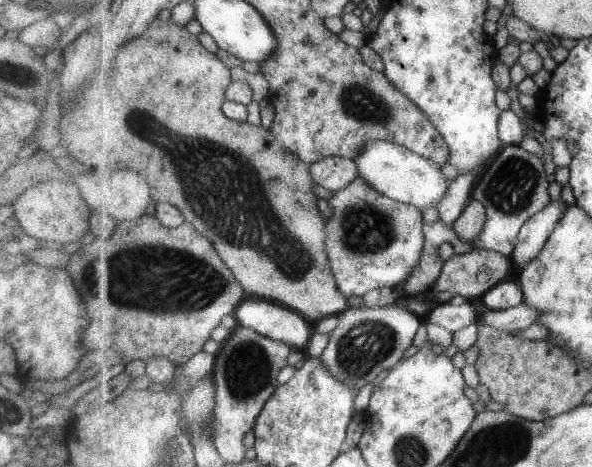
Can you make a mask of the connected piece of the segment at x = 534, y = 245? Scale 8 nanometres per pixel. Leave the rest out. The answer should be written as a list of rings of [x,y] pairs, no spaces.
[[[561,199],[560,202],[552,202],[537,212],[521,228],[517,245],[511,254],[514,265],[519,271],[544,250],[566,207],[566,203]]]

